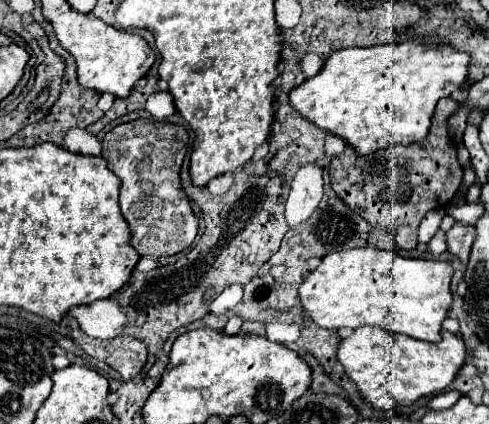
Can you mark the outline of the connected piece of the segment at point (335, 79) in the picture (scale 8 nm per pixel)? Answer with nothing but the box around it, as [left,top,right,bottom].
[290,40,470,156]

